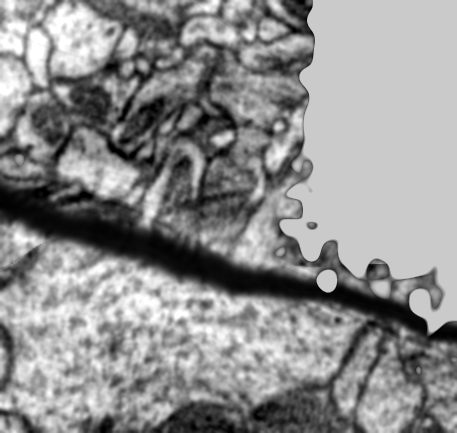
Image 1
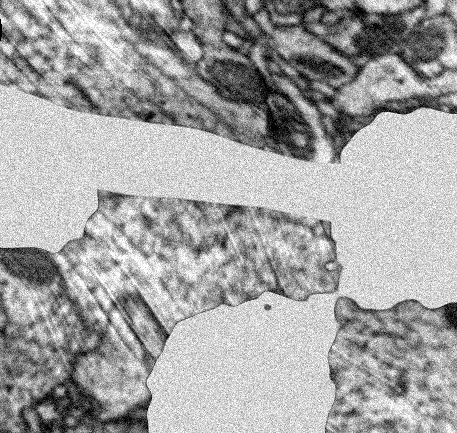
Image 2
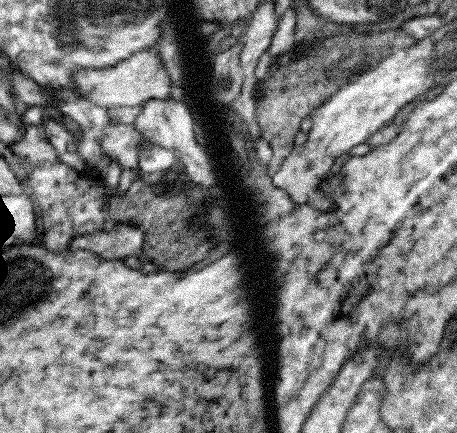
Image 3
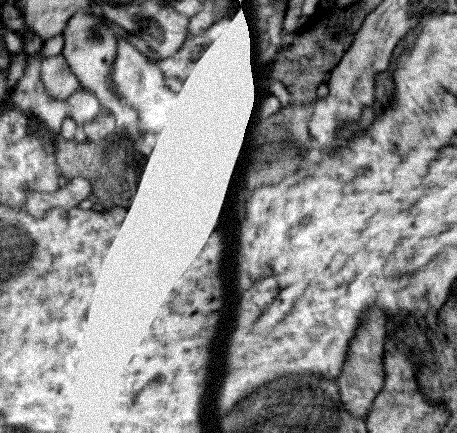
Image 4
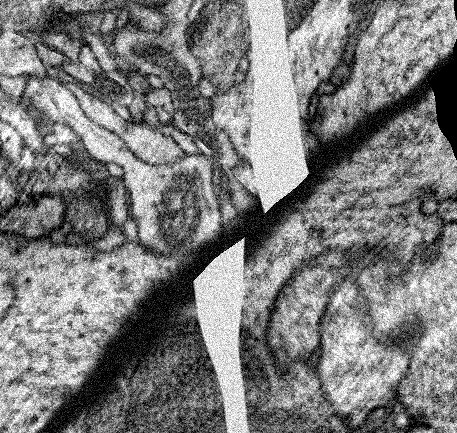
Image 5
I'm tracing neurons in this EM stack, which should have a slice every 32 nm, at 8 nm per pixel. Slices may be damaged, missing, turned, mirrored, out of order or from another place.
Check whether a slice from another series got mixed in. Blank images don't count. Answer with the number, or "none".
none

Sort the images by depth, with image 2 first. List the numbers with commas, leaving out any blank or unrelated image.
2, 1, 4, 3, 5

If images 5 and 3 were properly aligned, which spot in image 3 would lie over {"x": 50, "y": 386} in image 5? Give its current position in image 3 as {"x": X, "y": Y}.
{"x": 133, "y": 399}

